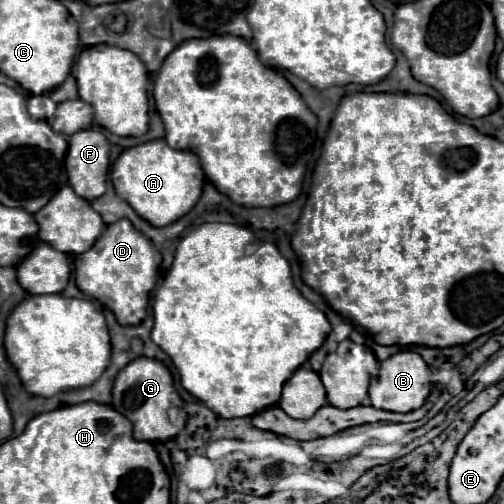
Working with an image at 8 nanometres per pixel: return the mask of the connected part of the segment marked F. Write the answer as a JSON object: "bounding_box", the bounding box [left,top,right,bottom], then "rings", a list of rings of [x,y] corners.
{"bounding_box":[66,130,110,200],"rings":[[[80,130],[66,140],[66,170],[70,186],[84,200],[102,196],[106,192],[110,168],[110,142],[98,130]]]}

